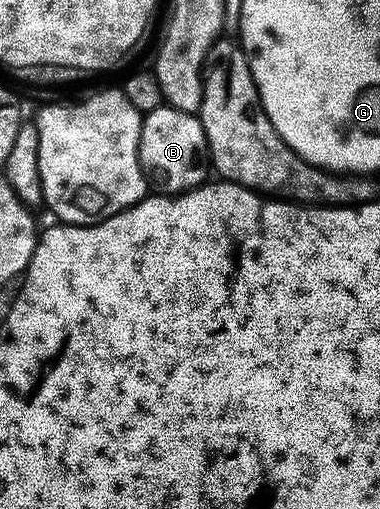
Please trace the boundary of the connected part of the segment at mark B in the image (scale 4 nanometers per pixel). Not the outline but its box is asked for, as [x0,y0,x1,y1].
[138,104,208,195]

